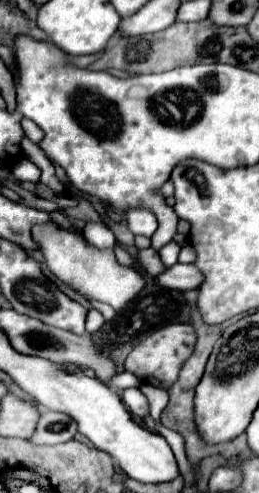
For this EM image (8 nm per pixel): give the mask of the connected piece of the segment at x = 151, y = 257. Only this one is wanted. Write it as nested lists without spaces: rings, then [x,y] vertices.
[[[148,247],[148,249],[144,249],[144,251],[138,253],[138,263],[152,277],[156,277],[156,275],[160,275],[160,271],[164,271],[162,261],[160,261],[158,253],[152,247]]]

